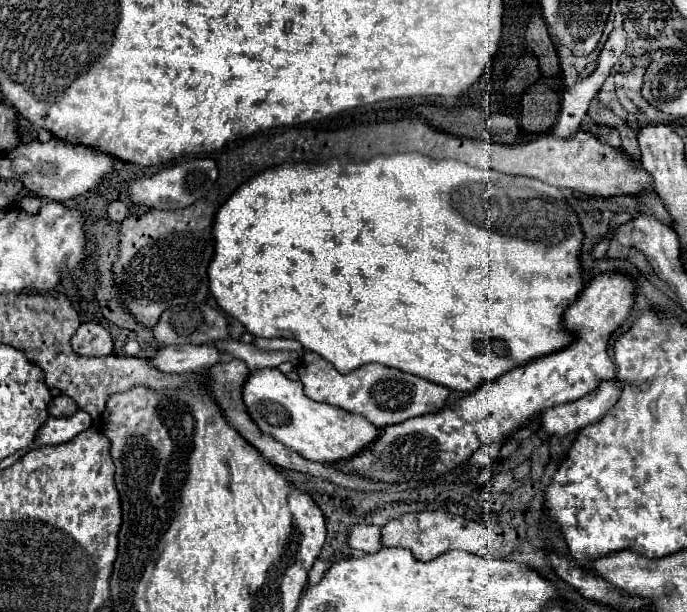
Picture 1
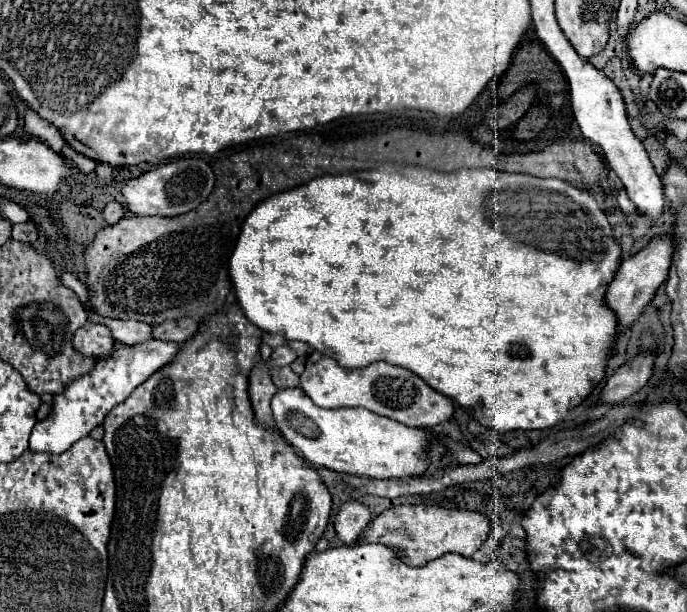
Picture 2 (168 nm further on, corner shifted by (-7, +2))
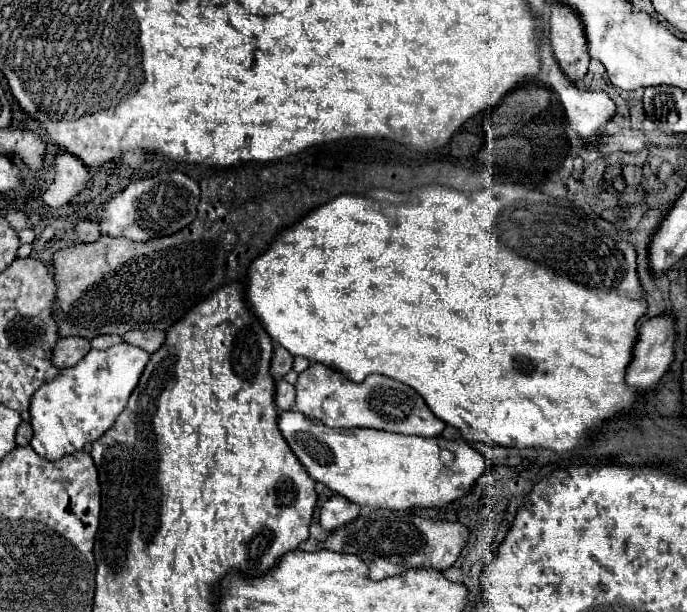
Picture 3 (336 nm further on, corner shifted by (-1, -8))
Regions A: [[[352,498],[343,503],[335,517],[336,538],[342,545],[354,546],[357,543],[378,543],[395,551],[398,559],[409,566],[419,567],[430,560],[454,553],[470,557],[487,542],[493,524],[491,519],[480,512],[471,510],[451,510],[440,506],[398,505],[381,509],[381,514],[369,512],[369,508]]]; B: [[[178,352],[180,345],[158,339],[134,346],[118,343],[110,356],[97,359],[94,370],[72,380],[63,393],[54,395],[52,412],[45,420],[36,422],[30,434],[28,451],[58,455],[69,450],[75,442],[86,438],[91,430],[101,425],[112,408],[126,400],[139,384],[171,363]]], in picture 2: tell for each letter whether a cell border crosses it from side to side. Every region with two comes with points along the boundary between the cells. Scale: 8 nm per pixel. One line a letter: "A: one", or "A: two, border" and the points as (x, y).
A: two, border (375, 514), (361, 533), (362, 539)
B: one

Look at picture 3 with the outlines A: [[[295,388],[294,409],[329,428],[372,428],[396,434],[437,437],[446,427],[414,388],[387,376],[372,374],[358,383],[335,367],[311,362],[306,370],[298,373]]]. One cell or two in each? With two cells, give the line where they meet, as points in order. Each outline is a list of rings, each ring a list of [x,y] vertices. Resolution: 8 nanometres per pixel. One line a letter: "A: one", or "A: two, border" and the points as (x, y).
A: one

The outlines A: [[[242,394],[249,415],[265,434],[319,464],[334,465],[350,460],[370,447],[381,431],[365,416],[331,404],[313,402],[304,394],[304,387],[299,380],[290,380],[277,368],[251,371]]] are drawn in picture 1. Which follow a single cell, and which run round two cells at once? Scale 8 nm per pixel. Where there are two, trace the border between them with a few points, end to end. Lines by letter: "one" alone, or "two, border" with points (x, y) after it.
A: one

